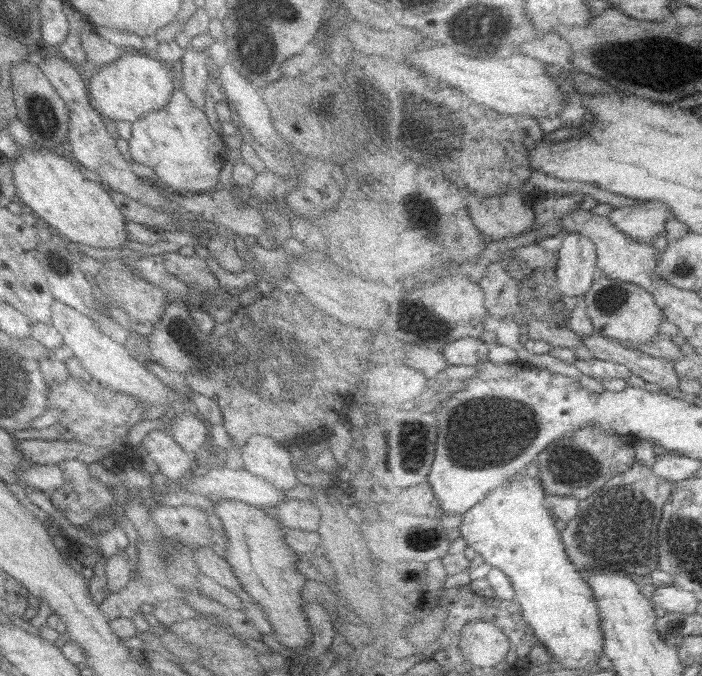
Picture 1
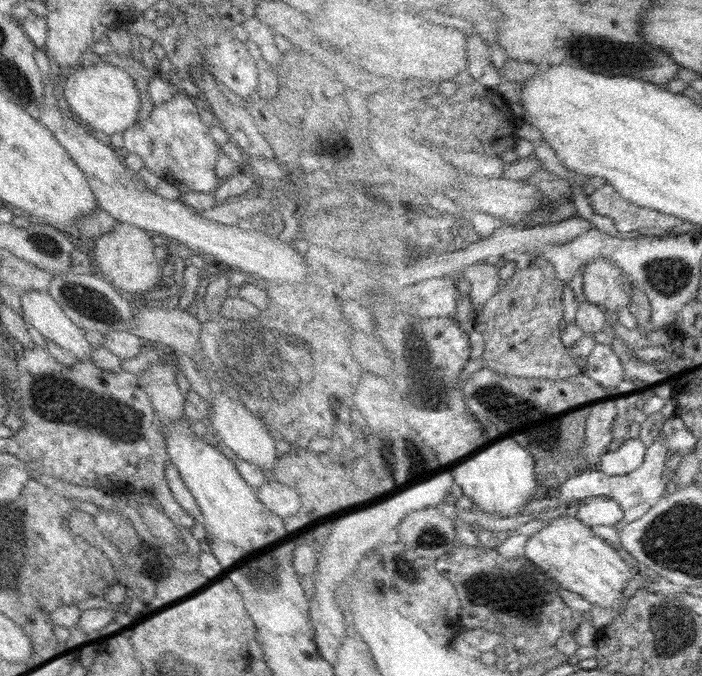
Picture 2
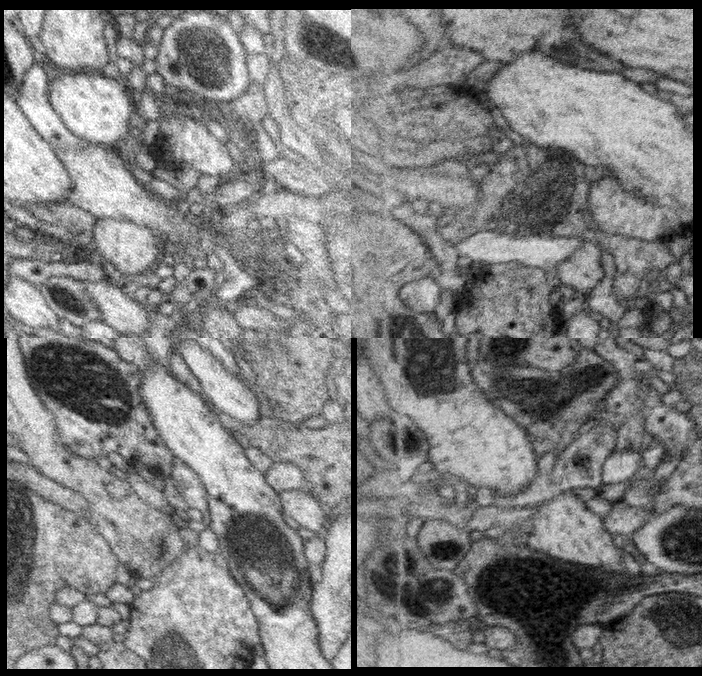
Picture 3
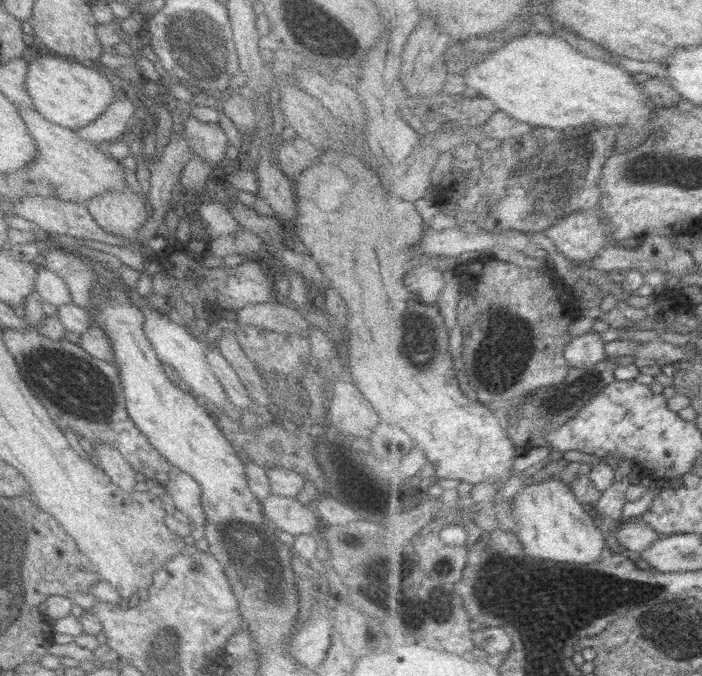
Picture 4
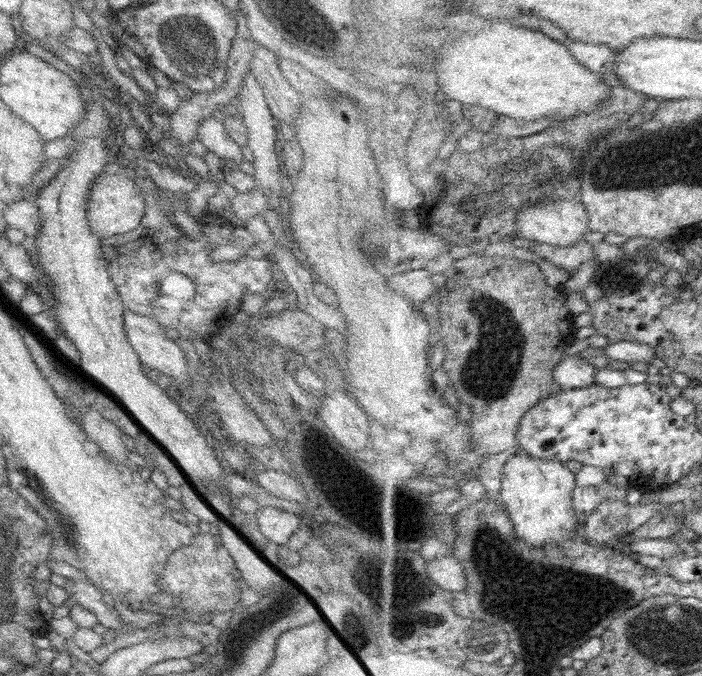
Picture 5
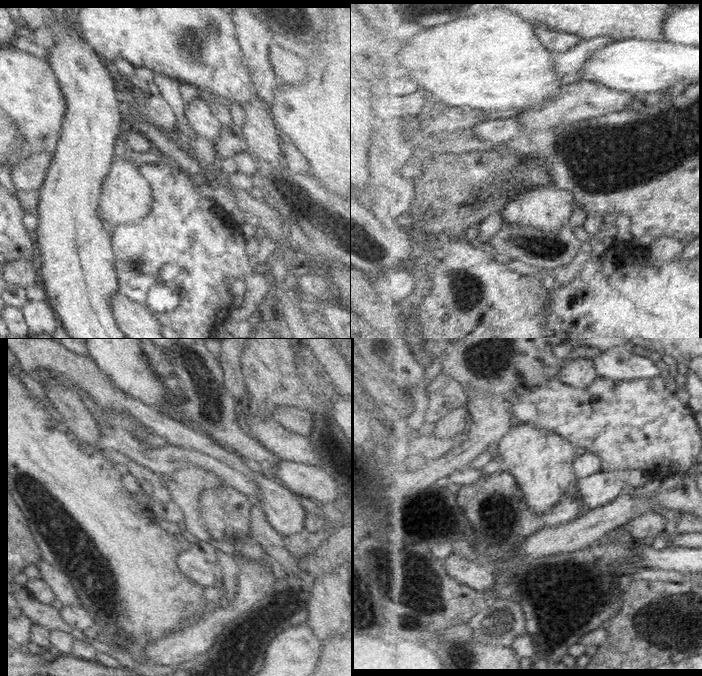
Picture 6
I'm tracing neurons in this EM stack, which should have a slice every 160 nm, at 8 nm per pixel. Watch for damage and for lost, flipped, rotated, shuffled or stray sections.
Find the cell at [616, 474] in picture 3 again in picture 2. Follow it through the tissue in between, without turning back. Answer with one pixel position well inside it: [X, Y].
[632, 456]

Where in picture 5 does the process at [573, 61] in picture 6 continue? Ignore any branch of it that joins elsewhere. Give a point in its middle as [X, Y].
[600, 59]

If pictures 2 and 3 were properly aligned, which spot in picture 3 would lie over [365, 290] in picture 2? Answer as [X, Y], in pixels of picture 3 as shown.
[352, 291]

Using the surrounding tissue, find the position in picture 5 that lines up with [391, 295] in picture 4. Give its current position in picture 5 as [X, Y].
[386, 299]

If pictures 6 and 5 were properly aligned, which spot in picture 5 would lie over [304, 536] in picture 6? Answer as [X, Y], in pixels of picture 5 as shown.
[289, 542]

